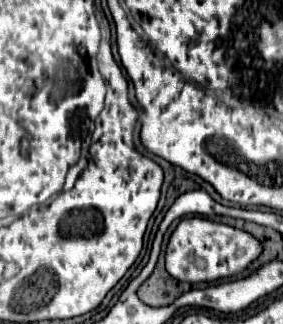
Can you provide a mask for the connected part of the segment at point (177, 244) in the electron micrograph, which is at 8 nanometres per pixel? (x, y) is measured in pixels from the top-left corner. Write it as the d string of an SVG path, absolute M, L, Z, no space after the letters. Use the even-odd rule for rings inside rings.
M185 218L171 234L167 246L167 272L183 282L213 282L243 272L261 254L261 244L247 232L211 222L205 218Z

